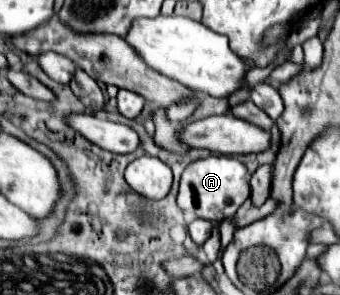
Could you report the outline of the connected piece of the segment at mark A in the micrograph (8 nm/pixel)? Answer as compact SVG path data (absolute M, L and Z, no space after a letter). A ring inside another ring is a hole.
M209 155L205 159L193 161L181 175L177 205L195 217L221 223L223 219L235 215L235 211L249 199L249 173L247 167L231 155Z

